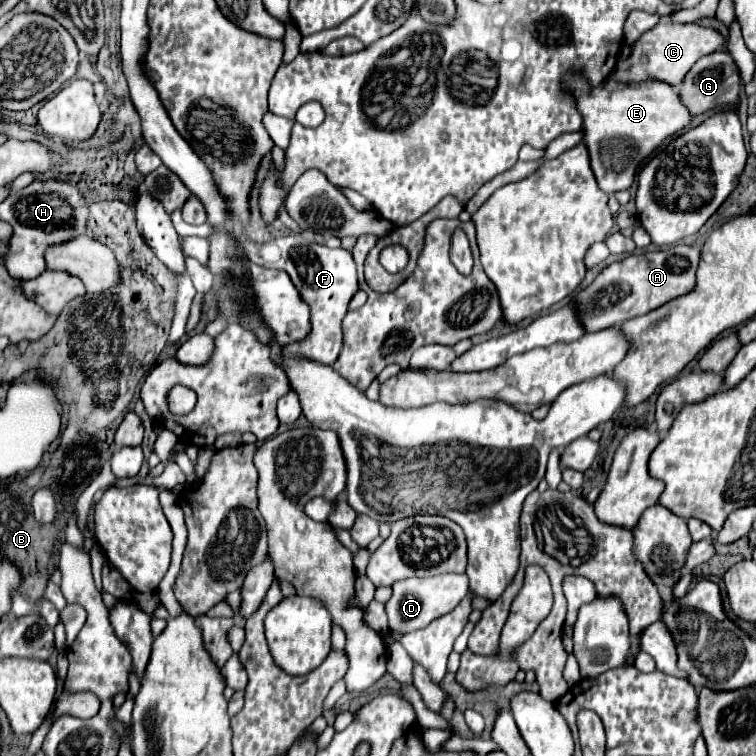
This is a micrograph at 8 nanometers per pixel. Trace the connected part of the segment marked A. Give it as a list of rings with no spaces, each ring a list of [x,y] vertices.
[[[673,245],[661,251],[627,255],[625,259],[607,265],[601,275],[577,295],[579,317],[583,319],[585,331],[601,331],[607,327],[615,327],[615,323],[645,315],[675,297],[687,295],[687,291],[695,287],[699,255],[699,247]]]

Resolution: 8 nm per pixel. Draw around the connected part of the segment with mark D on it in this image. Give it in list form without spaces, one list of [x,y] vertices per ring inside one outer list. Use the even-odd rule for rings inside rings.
[[[443,573],[443,575],[425,577],[425,579],[413,577],[413,579],[397,581],[393,585],[393,597],[385,605],[387,615],[389,615],[389,629],[401,631],[401,633],[411,633],[411,631],[423,629],[433,619],[455,609],[467,593],[469,593],[469,589],[467,589],[467,575],[465,573]]]

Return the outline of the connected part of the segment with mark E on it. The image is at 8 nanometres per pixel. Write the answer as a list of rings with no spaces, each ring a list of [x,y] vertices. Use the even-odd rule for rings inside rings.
[[[567,75],[565,87],[577,97],[577,109],[583,115],[591,169],[599,189],[607,195],[629,189],[635,181],[639,163],[643,163],[665,139],[683,133],[693,119],[689,109],[679,101],[679,91],[661,81],[647,79],[619,85],[608,77],[599,87],[591,89],[583,77]]]

